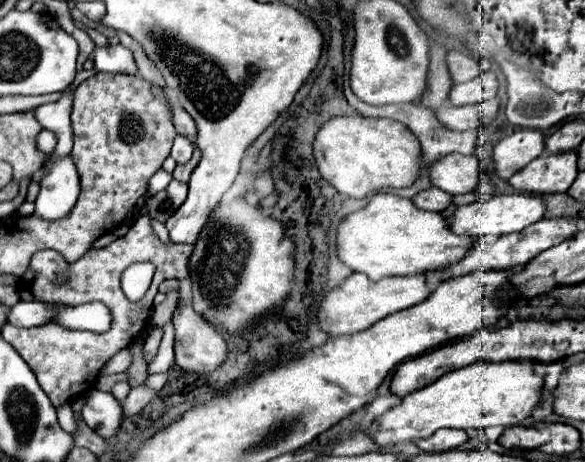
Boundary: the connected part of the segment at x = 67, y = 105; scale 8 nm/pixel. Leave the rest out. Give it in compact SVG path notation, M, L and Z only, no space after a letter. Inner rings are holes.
M71 89L63 93L59 101L53 101L35 109L35 117L39 119L39 123L57 135L57 147L53 151L55 159L67 157L73 147L73 133L71 133L71 121L69 121L71 107L73 107L73 93L75 91Z

